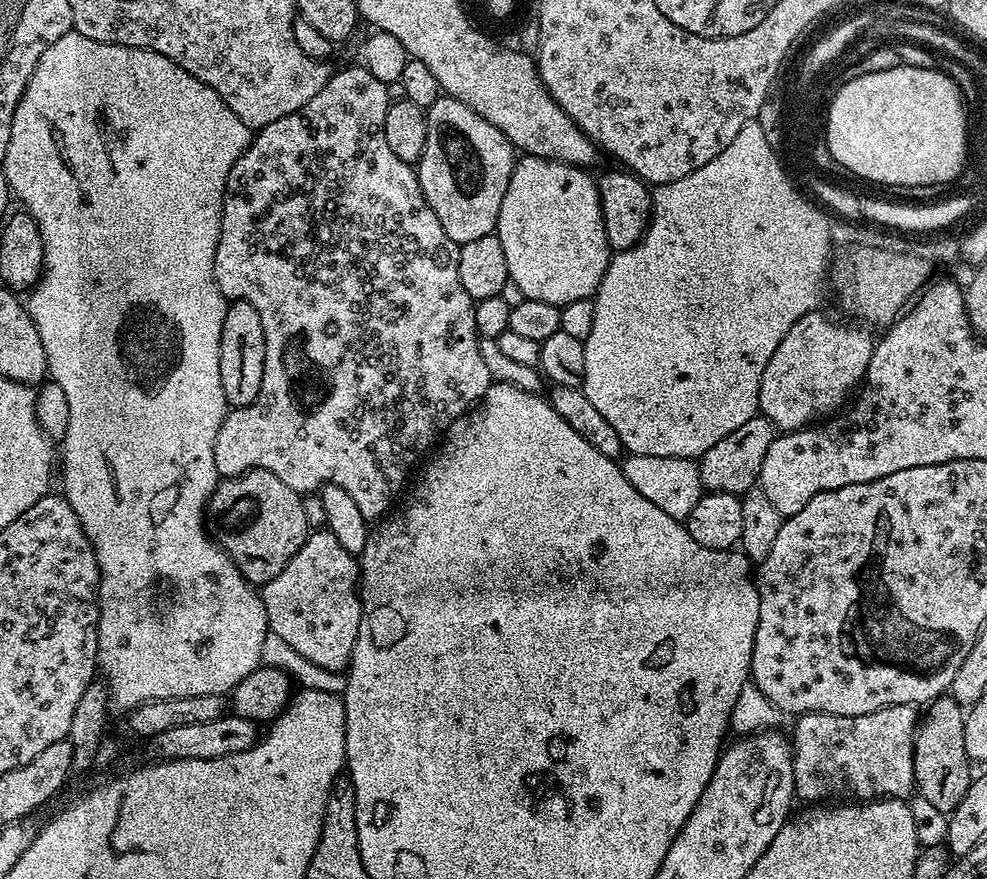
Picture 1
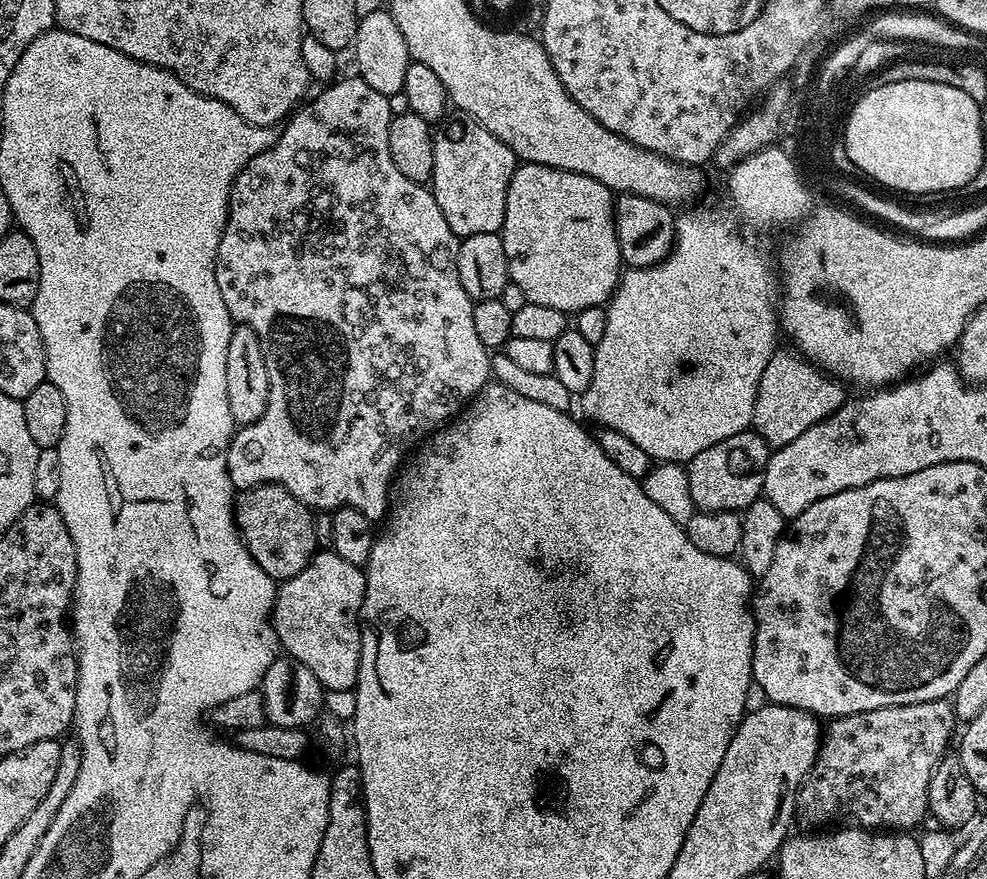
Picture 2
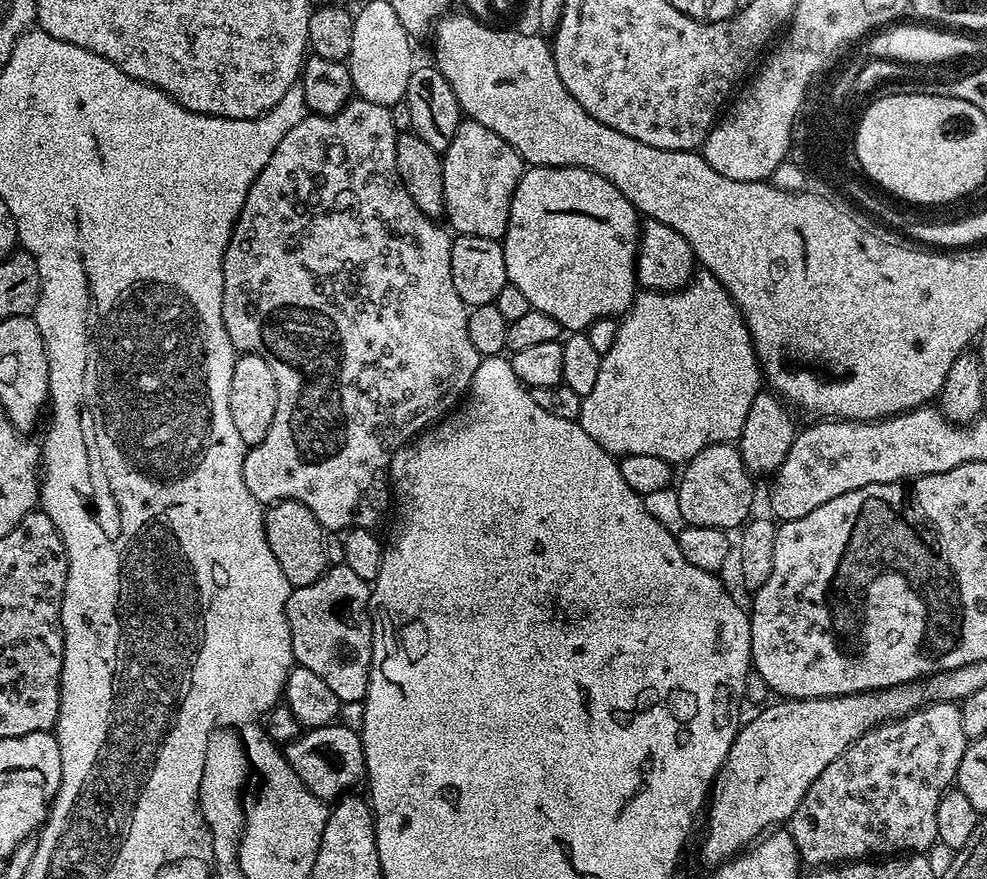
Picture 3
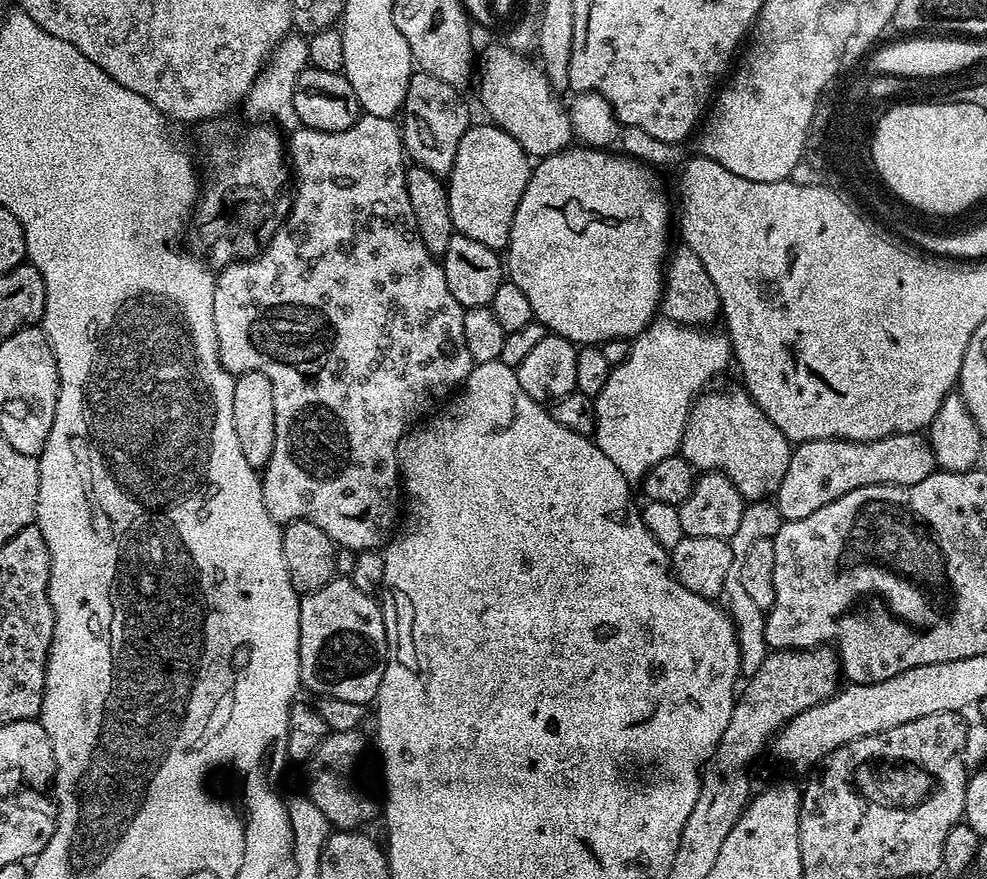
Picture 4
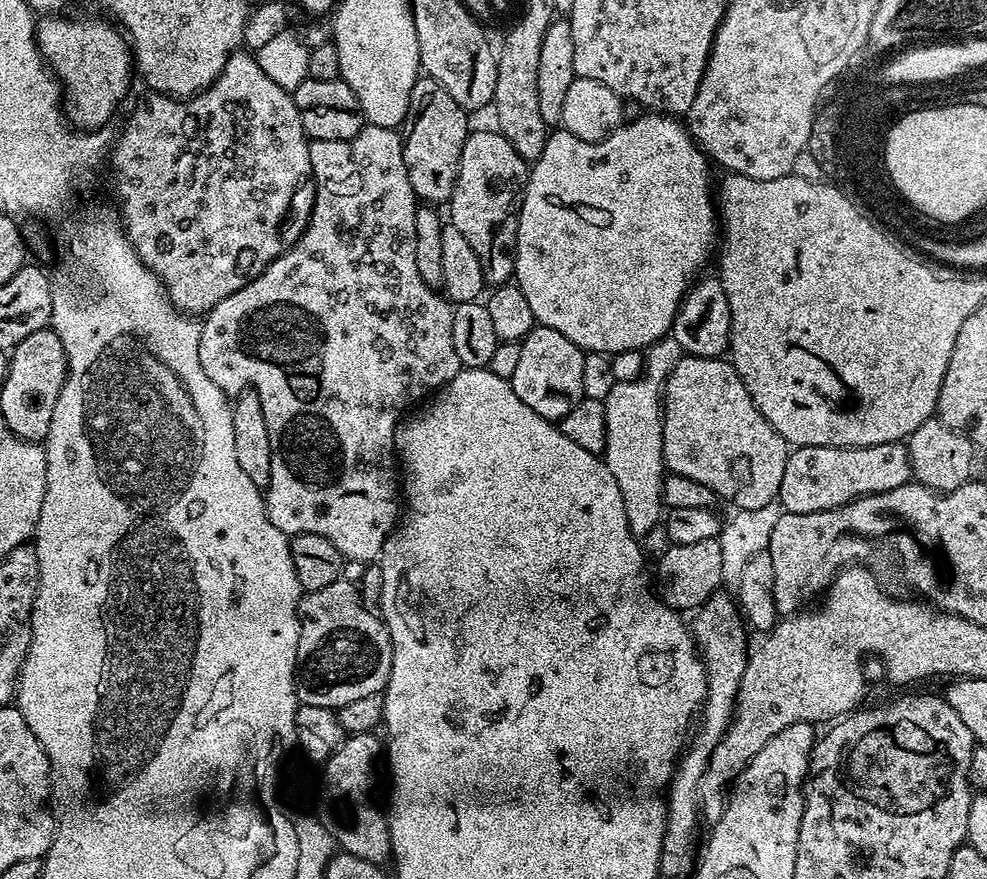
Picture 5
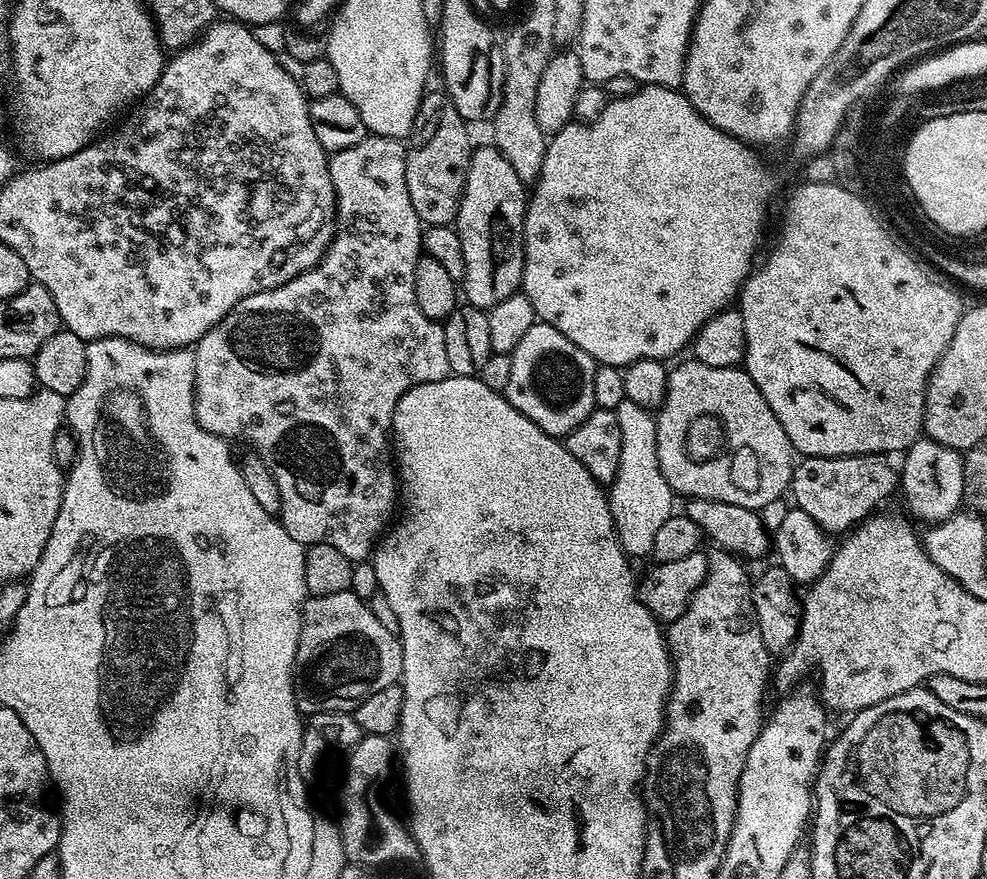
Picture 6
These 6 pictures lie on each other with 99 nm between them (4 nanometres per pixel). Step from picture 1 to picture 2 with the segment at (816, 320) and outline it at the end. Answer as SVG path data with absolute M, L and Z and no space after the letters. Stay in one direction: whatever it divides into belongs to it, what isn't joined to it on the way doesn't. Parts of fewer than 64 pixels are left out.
M795 351L773 352L760 379L756 405L752 415L752 428L772 450L794 442L802 430L810 430L819 420L824 420L845 404L845 385L809 364Z

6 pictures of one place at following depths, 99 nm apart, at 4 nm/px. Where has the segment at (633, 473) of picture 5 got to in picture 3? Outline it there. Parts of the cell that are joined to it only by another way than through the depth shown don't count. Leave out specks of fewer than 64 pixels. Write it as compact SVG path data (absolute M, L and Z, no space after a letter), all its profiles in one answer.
M700 270L693 275L684 288L677 292L637 291L631 308L624 313L617 323L617 336L608 353L600 357L598 378L594 382L594 390L586 394L580 402L580 418L578 423L598 446L612 453L613 457L633 456L634 454L650 454L654 458L662 458L669 462L687 462L698 448L696 443L696 428L704 428L705 441L708 442L736 442L739 441L742 430L746 426L746 418L754 406L754 398L762 391L762 373L760 362L756 358L756 351L752 348L752 339L748 333L742 314L738 306L730 298L730 294L707 270Z

